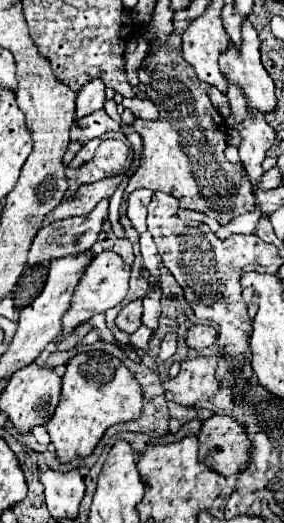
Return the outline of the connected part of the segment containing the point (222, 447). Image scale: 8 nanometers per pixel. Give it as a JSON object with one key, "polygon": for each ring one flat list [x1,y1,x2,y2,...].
{"polygon":[[214,414,198,432,198,454,212,470,228,478,248,466,252,442,234,418]]}

